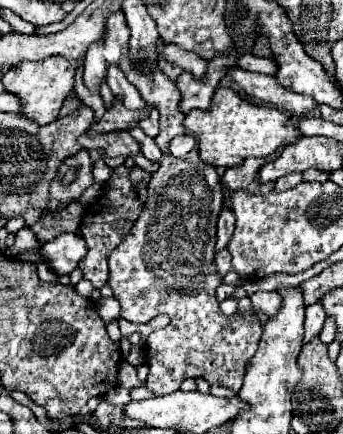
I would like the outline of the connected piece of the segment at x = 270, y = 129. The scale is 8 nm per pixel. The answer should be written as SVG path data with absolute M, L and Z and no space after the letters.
M218 88L208 112L190 110L184 118L184 126L196 136L200 158L210 166L232 168L242 164L242 160L254 156L264 158L276 152L284 142L292 144L298 140L300 132L292 126L284 112L268 106L254 106L248 100L240 98L232 88Z

